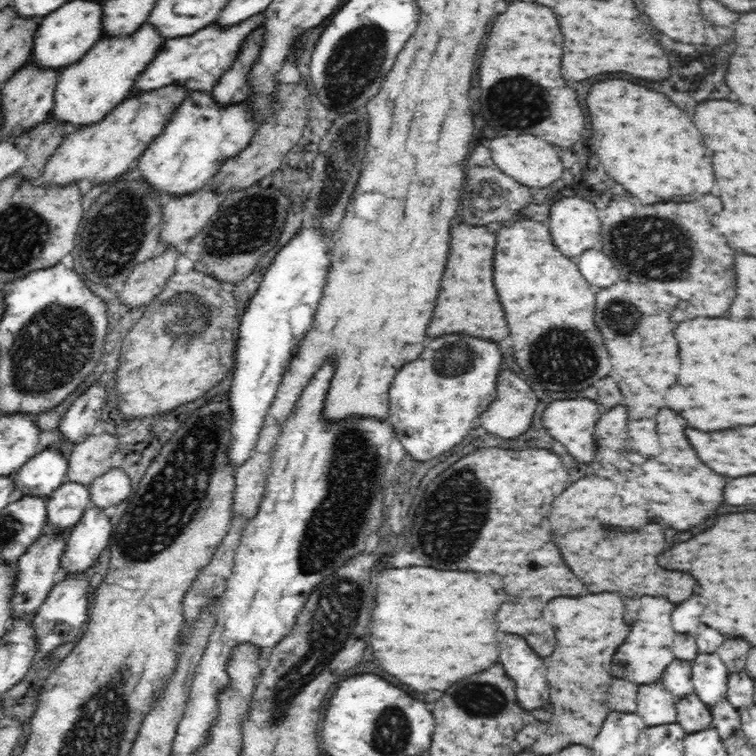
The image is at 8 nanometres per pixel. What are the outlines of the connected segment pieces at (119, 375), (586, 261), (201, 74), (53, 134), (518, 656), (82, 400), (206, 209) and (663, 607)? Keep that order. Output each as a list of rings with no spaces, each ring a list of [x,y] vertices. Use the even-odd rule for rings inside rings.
[[[190,269],[186,273],[175,272],[171,279],[168,280],[165,290],[155,296],[143,310],[140,320],[137,320],[136,324],[127,332],[124,337],[123,345],[119,354],[119,365],[115,370],[115,391],[119,394],[117,400],[117,410],[119,414],[123,414],[123,418],[130,421],[132,418],[146,418],[146,416],[154,416],[154,414],[160,414],[160,412],[166,412],[166,410],[172,410],[176,406],[186,404],[186,402],[192,402],[196,398],[200,398],[204,392],[208,392],[210,388],[214,388],[218,382],[222,382],[222,378],[226,377],[226,374],[230,373],[234,364],[234,328],[236,328],[236,316],[238,316],[238,308],[236,308],[236,300],[232,296],[232,292],[224,290],[226,284],[220,284],[220,281],[216,281],[216,278],[210,276],[208,273],[204,273],[198,269]]]
[[[588,250],[584,252],[584,256],[576,258],[576,264],[580,264],[580,272],[582,276],[598,288],[608,288],[612,284],[618,282],[620,274],[618,270],[612,266],[610,258],[600,252],[600,250]]]
[[[266,11],[258,12],[252,18],[240,22],[240,24],[234,24],[230,28],[224,29],[213,23],[206,25],[190,36],[180,36],[166,40],[160,54],[156,55],[151,60],[150,66],[140,74],[132,92],[130,92],[130,96],[148,89],[160,88],[162,85],[177,83],[186,85],[187,88],[190,88],[190,92],[211,92],[219,83],[224,72],[234,66],[247,36],[256,27],[262,26],[264,22],[266,22]]]
[[[49,115],[44,122],[16,135],[12,139],[16,149],[26,153],[26,165],[16,173],[19,176],[39,179],[44,167],[62,144],[66,136],[65,122],[58,122]]]
[[[506,634],[500,640],[500,662],[506,674],[514,678],[518,704],[522,708],[534,710],[550,703],[547,667],[522,636]]]
[[[97,382],[76,397],[58,424],[62,440],[78,444],[90,436],[100,420],[103,406],[111,399],[105,386]]]
[[[207,186],[184,196],[163,199],[163,248],[170,245],[183,247],[192,236],[202,232],[204,225],[223,204],[224,194],[208,190]]]
[[[644,596],[640,600],[640,612],[638,620],[632,624],[632,630],[626,638],[626,642],[616,650],[614,660],[612,660],[612,674],[616,678],[624,678],[636,684],[648,684],[660,680],[664,668],[674,659],[672,646],[674,644],[674,630],[670,626],[670,616],[674,610],[674,604],[668,602],[666,598],[654,598],[654,596]]]

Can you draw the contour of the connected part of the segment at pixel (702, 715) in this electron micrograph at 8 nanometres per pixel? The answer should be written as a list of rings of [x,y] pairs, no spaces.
[[[694,692],[677,699],[676,722],[687,733],[695,733],[713,727],[711,710],[706,703]]]

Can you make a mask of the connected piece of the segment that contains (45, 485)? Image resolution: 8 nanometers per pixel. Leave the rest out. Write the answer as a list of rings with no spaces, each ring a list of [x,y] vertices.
[[[49,445],[48,448],[33,456],[15,471],[15,496],[29,494],[40,498],[49,497],[56,488],[68,481],[67,457],[62,455],[59,447]]]

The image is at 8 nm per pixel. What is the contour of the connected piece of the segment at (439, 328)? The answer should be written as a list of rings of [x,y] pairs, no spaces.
[[[463,222],[450,229],[448,266],[428,336],[442,336],[446,332],[472,332],[472,336],[488,336],[488,340],[504,340],[508,336],[504,312],[492,284],[494,240],[492,232],[478,225]]]

